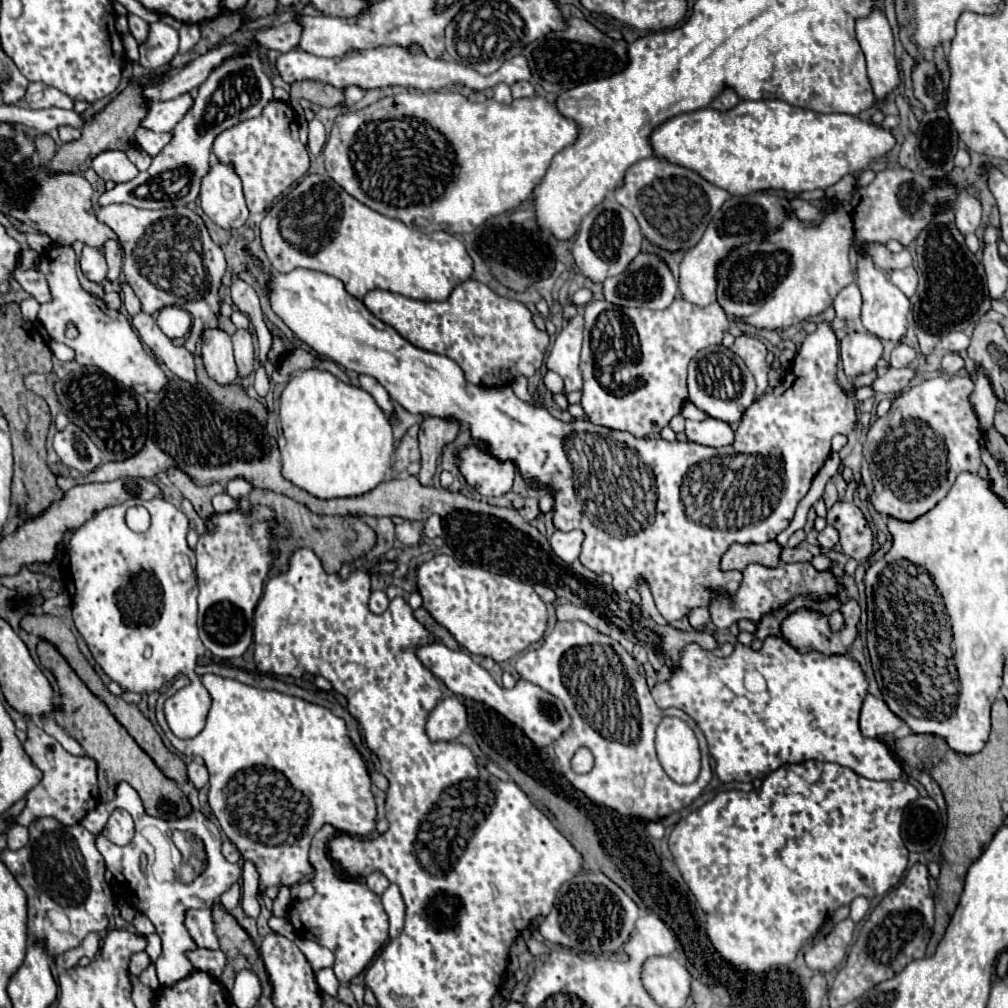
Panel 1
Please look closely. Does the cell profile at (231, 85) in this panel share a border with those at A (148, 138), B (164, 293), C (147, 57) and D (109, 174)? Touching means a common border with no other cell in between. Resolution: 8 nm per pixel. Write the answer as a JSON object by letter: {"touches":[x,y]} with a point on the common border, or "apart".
{"A":{"touches":[165,144]},"B":{"touches":[145,208]},"C":"apart","D":{"touches":[129,180]}}

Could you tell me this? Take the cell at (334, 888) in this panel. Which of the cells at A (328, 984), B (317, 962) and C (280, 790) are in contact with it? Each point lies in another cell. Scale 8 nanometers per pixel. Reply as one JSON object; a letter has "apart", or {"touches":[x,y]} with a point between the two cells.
{"A":{"touches":[336,976]},"B":{"touches":[322,946]},"C":{"touches":[311,842]}}

